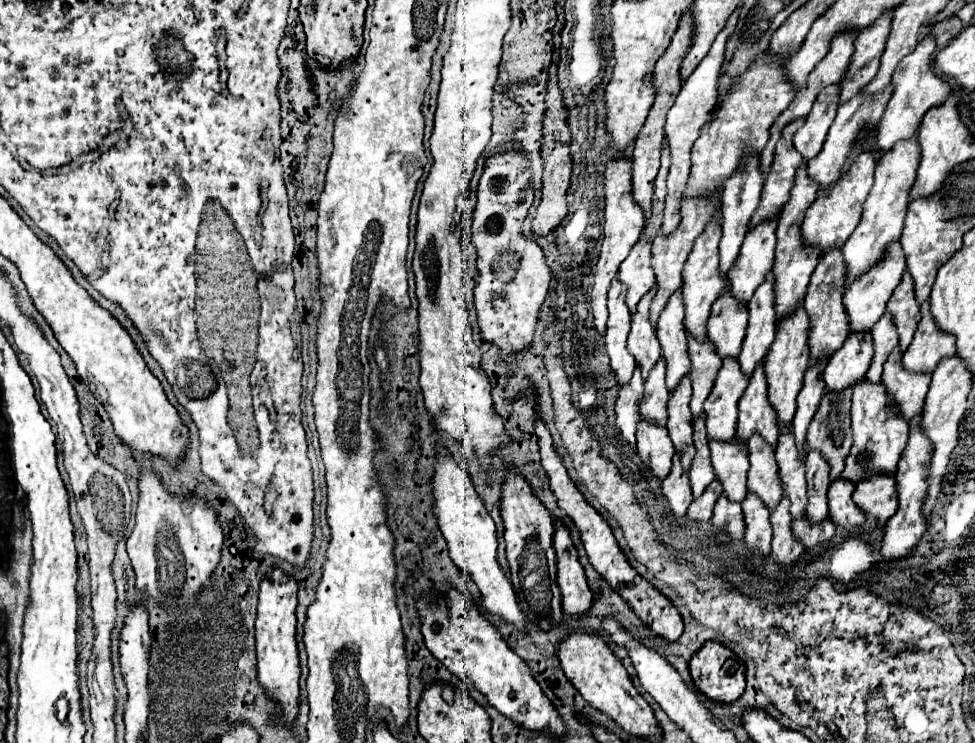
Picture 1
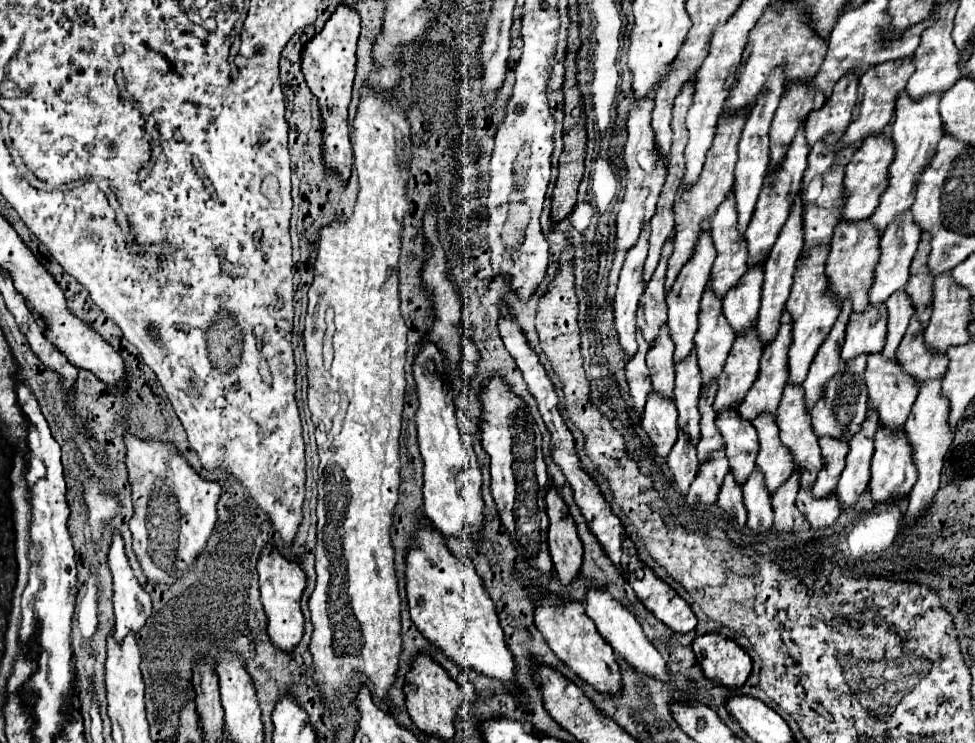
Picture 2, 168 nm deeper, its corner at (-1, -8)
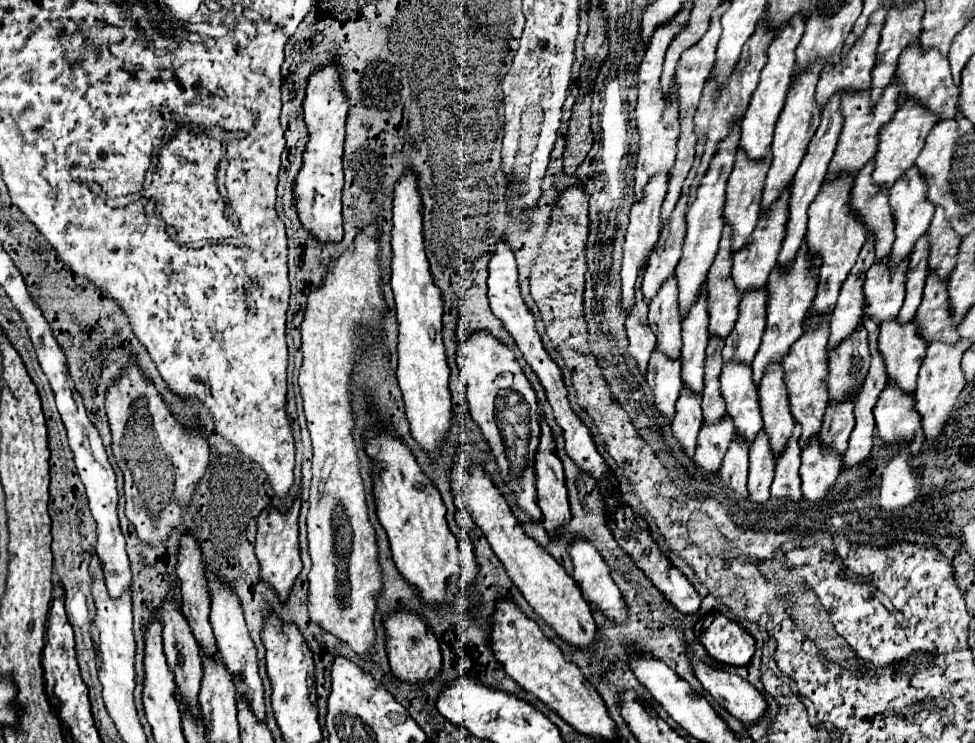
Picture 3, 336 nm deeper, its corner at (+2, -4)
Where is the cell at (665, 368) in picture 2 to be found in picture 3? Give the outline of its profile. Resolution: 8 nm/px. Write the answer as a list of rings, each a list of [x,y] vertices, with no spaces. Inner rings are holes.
[[[675,278],[667,280],[649,306],[649,328],[657,336],[657,350],[669,360],[677,360],[681,352],[681,316],[677,310]]]

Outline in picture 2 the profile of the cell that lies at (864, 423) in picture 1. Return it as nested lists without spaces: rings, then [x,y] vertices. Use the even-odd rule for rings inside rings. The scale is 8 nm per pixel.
[[[870,354],[868,368],[866,368],[866,386],[868,386],[868,394],[870,394],[868,404],[878,410],[880,424],[886,428],[892,428],[892,430],[900,430],[918,396],[918,390],[920,390],[918,384],[914,384],[914,380],[910,380],[910,376],[906,376],[906,372],[902,372],[902,368],[898,368],[898,360],[886,360],[886,356]]]

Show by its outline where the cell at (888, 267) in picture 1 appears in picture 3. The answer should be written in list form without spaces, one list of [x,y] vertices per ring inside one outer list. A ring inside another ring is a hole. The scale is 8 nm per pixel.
[[[915,166],[911,168],[911,172],[905,172],[889,190],[889,206],[891,206],[893,218],[895,218],[895,242],[893,242],[887,266],[897,268],[911,254],[917,240],[927,232],[927,228],[931,224],[931,216],[935,212],[935,206],[927,204],[927,200],[923,200],[923,180],[919,180],[919,172],[915,172]]]

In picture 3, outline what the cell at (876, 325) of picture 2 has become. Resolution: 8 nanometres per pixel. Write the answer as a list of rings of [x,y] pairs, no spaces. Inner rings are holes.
[[[879,264],[879,268],[873,266],[871,270],[867,270],[863,284],[865,306],[859,326],[863,326],[867,320],[883,324],[885,320],[893,320],[899,314],[899,308],[903,304],[905,270],[907,264],[903,264],[903,268],[895,268],[895,272],[883,272],[883,264]]]

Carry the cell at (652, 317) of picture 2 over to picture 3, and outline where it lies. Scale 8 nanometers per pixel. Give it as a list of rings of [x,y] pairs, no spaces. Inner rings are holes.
[[[691,170],[685,186],[683,186],[683,194],[679,198],[679,204],[675,206],[675,212],[671,214],[671,220],[667,222],[667,228],[663,228],[659,242],[655,246],[655,252],[651,252],[649,256],[649,264],[645,268],[643,274],[643,298],[647,304],[651,304],[651,300],[657,296],[657,292],[661,290],[661,286],[673,276],[675,272],[675,264],[679,260],[679,252],[681,252],[681,244],[683,244],[683,236],[685,236],[685,204],[687,204],[687,192],[689,192],[689,184],[695,176],[695,170]]]

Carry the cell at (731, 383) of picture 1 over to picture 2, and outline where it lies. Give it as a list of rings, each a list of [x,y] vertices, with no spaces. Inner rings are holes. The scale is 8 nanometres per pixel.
[[[750,328],[746,336],[736,336],[736,342],[726,358],[722,376],[718,376],[718,394],[714,400],[716,412],[736,406],[744,400],[746,392],[758,376],[762,350],[762,344],[754,340],[754,328]]]

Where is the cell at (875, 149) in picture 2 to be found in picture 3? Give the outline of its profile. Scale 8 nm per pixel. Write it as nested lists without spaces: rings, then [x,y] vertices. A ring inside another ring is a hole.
[[[903,104],[893,114],[893,118],[879,130],[879,144],[877,144],[877,152],[873,156],[875,168],[873,168],[871,178],[877,188],[889,190],[891,184],[895,184],[895,180],[899,176],[903,176],[903,172],[907,172],[915,164],[933,124],[937,124],[937,120],[931,120],[931,116],[927,116],[927,112],[919,110],[919,106],[915,106],[915,104]]]

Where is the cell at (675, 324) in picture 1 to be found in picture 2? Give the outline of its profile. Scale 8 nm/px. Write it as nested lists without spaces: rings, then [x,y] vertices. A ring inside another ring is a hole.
[[[706,220],[706,224],[702,224],[702,240],[698,240],[698,244],[694,248],[694,256],[684,264],[682,272],[678,274],[678,278],[666,298],[666,302],[668,302],[668,328],[670,328],[670,336],[676,344],[674,362],[684,360],[690,354],[690,350],[694,348],[694,332],[698,330],[698,308],[700,308],[702,292],[704,292],[706,282],[710,278],[712,264],[714,264],[714,242],[710,240],[710,220]]]

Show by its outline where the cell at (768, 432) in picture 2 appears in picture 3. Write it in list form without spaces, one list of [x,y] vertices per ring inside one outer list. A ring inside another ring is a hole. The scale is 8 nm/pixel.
[[[783,366],[771,368],[759,384],[759,406],[765,422],[765,434],[775,458],[781,456],[785,444],[795,428],[791,410],[787,408],[787,396],[783,396]]]

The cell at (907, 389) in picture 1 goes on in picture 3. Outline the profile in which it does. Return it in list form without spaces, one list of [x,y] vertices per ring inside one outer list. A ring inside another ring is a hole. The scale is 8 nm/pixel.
[[[929,276],[923,288],[923,300],[913,318],[919,336],[927,344],[931,342],[955,344],[959,340],[959,334],[955,328],[951,328],[951,318],[947,316],[945,288],[947,288],[947,280],[935,280],[935,276]]]

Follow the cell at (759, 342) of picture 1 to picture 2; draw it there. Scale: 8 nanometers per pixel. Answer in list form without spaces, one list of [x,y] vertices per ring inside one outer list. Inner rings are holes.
[[[796,196],[794,208],[790,208],[790,216],[786,224],[782,226],[782,232],[778,234],[778,244],[774,244],[764,264],[764,290],[762,290],[762,306],[758,314],[758,336],[762,344],[768,344],[778,334],[780,316],[786,306],[786,296],[790,294],[790,288],[792,288],[792,276],[794,276],[800,254],[802,254],[802,204],[798,204],[798,196]]]

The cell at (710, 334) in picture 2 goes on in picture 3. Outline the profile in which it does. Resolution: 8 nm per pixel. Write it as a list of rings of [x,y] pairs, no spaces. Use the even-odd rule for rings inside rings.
[[[723,230],[719,252],[707,274],[707,312],[709,312],[709,336],[725,338],[737,320],[737,308],[741,302],[739,292],[731,284],[731,236]]]

